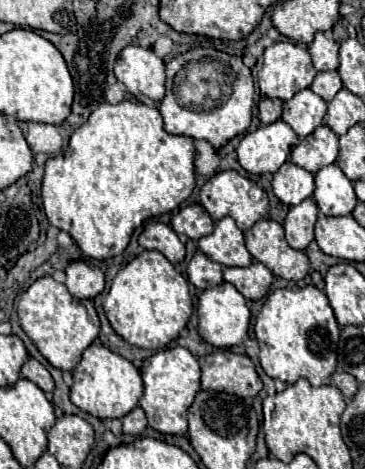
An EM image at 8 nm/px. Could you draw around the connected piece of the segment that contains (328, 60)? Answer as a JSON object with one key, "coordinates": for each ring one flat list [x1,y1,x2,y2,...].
{"coordinates":[[324,32,314,36,314,42,308,44,312,64,316,70,336,70,338,68,338,42,328,38]]}

